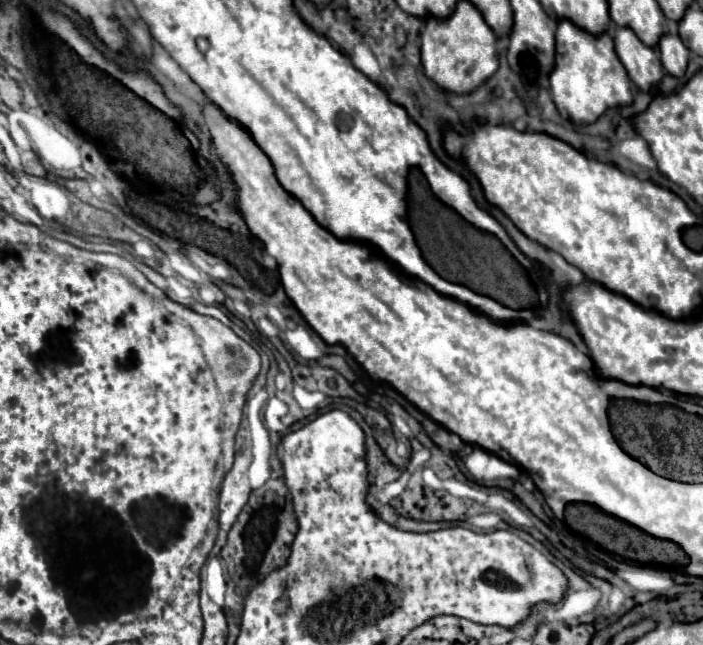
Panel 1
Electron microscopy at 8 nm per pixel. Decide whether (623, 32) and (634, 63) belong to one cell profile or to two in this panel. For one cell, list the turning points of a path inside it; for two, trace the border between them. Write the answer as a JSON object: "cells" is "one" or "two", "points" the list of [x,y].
{"cells":"one","points":[[626,49]]}

